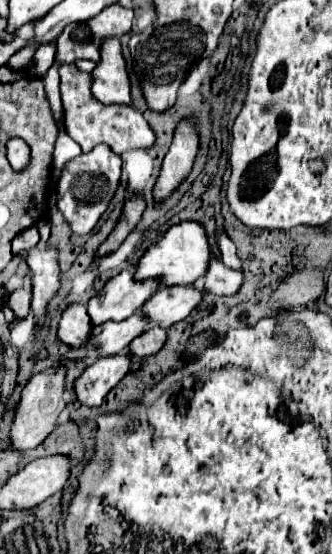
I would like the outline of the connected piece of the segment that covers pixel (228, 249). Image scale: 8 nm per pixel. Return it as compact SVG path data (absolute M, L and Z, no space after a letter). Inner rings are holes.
M217 233L215 235L215 243L217 243L217 249L219 249L219 257L221 261L231 267L231 269L241 269L241 261L237 257L237 249L235 249L235 243L225 235L225 233Z

